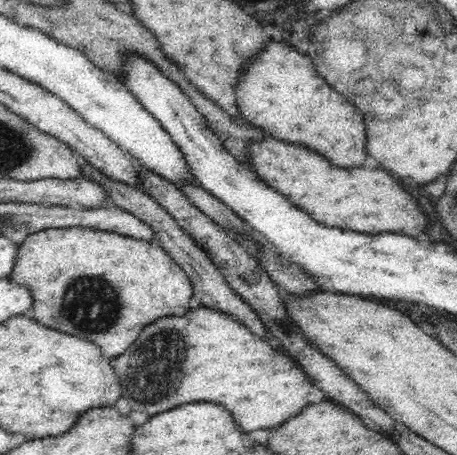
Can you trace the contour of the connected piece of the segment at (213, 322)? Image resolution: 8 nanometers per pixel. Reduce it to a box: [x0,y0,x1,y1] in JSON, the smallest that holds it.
[111,305,312,433]

